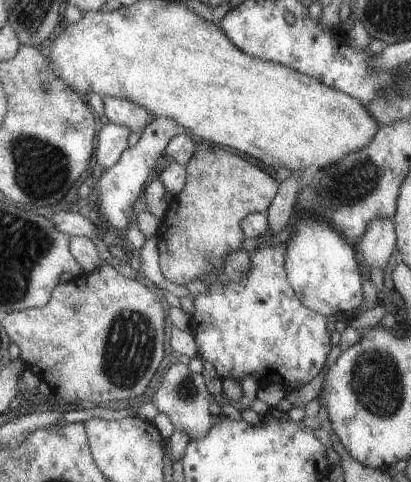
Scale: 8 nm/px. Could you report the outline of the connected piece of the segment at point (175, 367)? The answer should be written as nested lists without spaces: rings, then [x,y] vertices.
[[[182,363],[172,364],[163,374],[163,379],[159,388],[155,390],[153,396],[148,400],[158,413],[165,414],[169,418],[173,429],[184,432],[189,440],[203,438],[211,428],[211,415],[209,414],[209,394],[205,389],[201,373],[194,373],[187,365]]]

